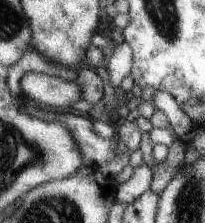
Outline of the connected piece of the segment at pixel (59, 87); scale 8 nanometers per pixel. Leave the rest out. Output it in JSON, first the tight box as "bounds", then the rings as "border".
{"bounds":[21,72,81,109],"border":[[[29,72],[21,77],[21,93],[33,99],[43,107],[69,109],[79,101],[81,87],[76,81],[65,81],[61,77],[53,77],[44,73]]]}

